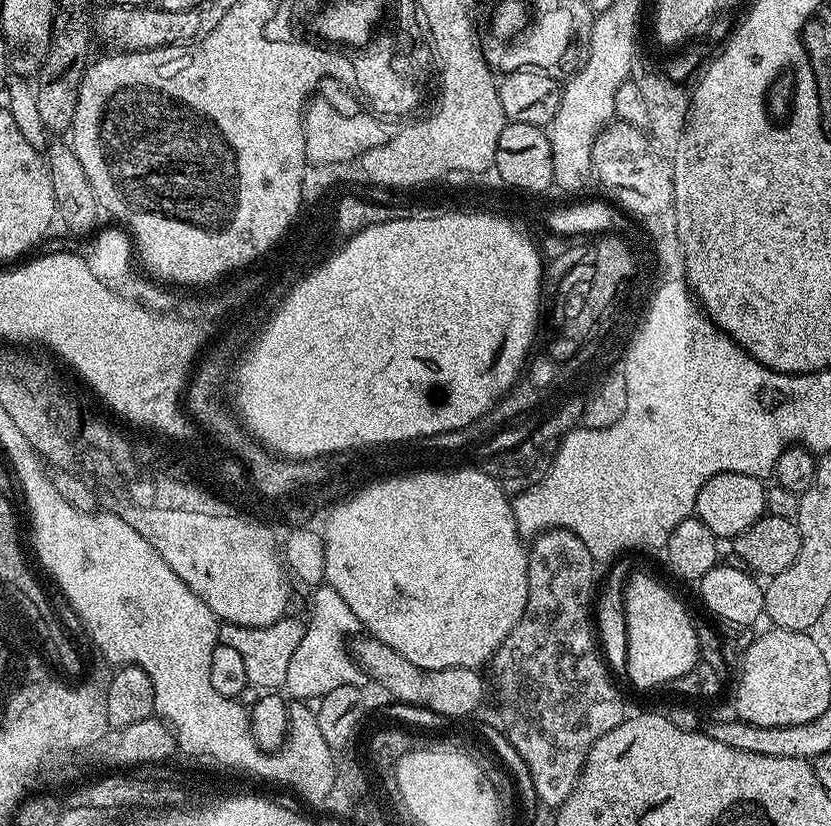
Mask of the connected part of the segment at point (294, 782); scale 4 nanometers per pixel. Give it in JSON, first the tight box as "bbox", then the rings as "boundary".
{"bbox":[264,586,362,802],"boundary":[[[320,586],[313,592],[316,593],[312,596],[312,617],[307,617],[302,642],[298,642],[298,650],[294,650],[290,657],[290,667],[286,670],[286,682],[283,686],[283,691],[292,700],[296,699],[296,703],[289,707],[287,740],[279,751],[272,753],[276,760],[264,760],[268,782],[273,785],[289,784],[304,802],[320,800],[320,796],[328,792],[328,784],[334,783],[328,750],[324,747],[324,740],[320,739],[320,732],[317,732],[312,716],[304,710],[303,700],[319,696],[322,692],[330,694],[330,690],[338,690],[338,686],[359,685],[362,680],[360,667],[352,659],[348,645],[350,637],[361,631],[354,610],[350,610],[350,606],[342,602],[342,594],[338,594],[338,590]]]}

